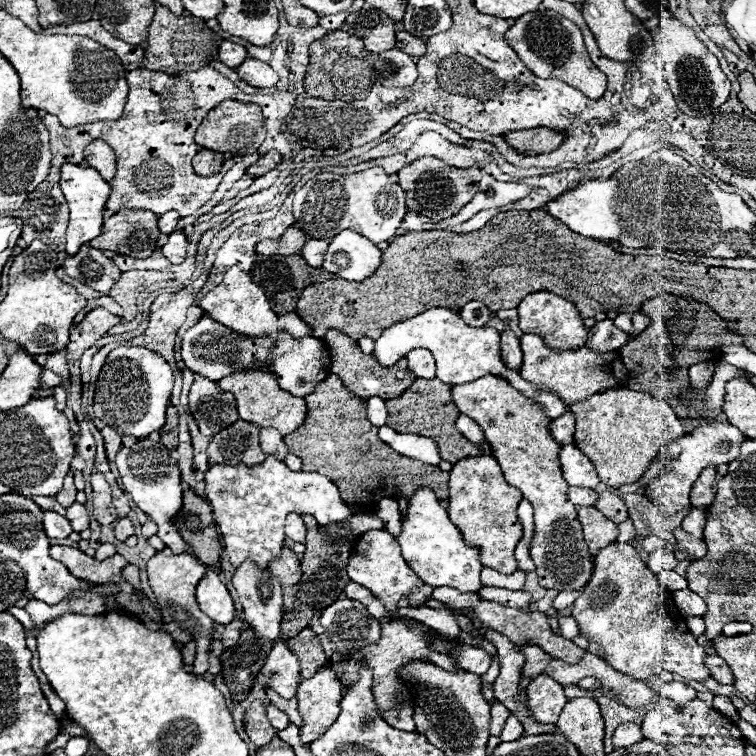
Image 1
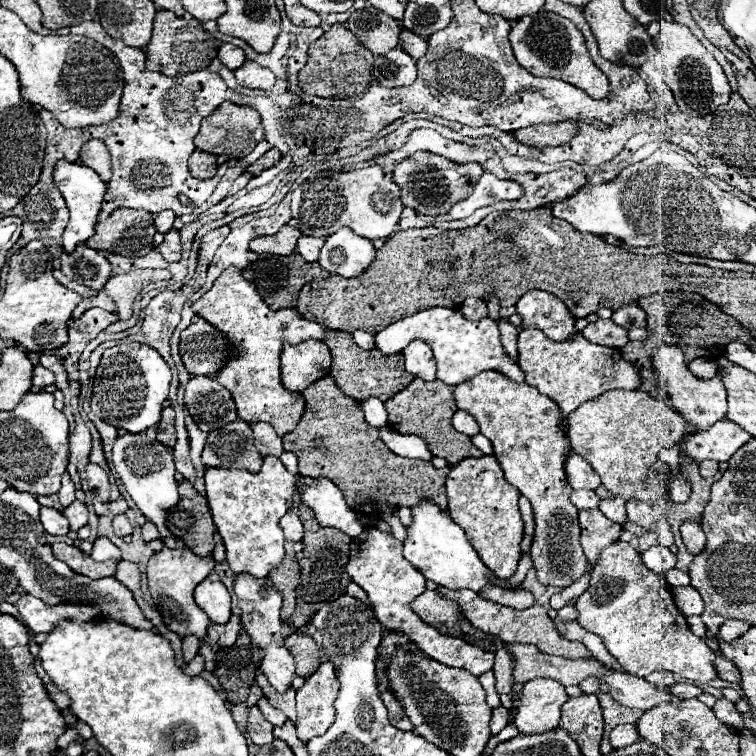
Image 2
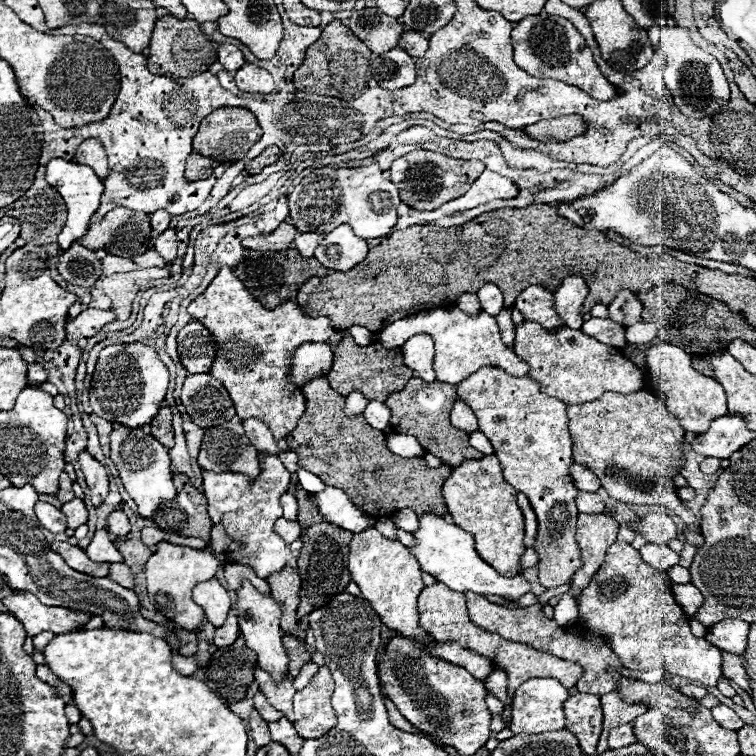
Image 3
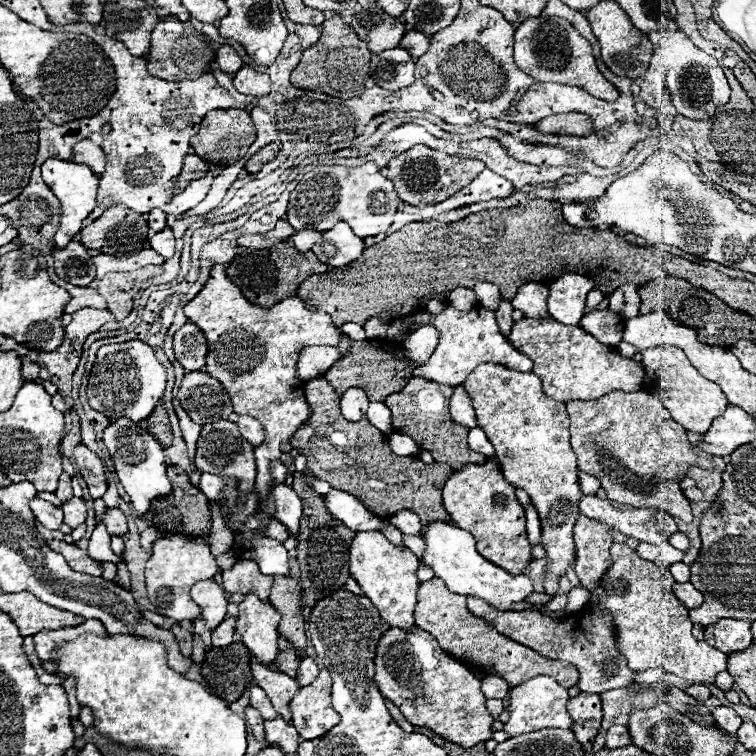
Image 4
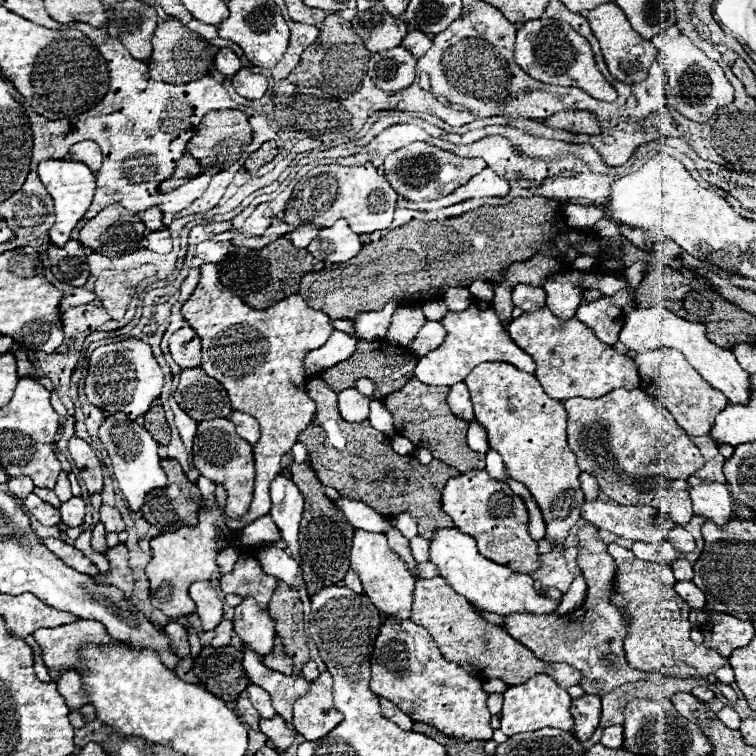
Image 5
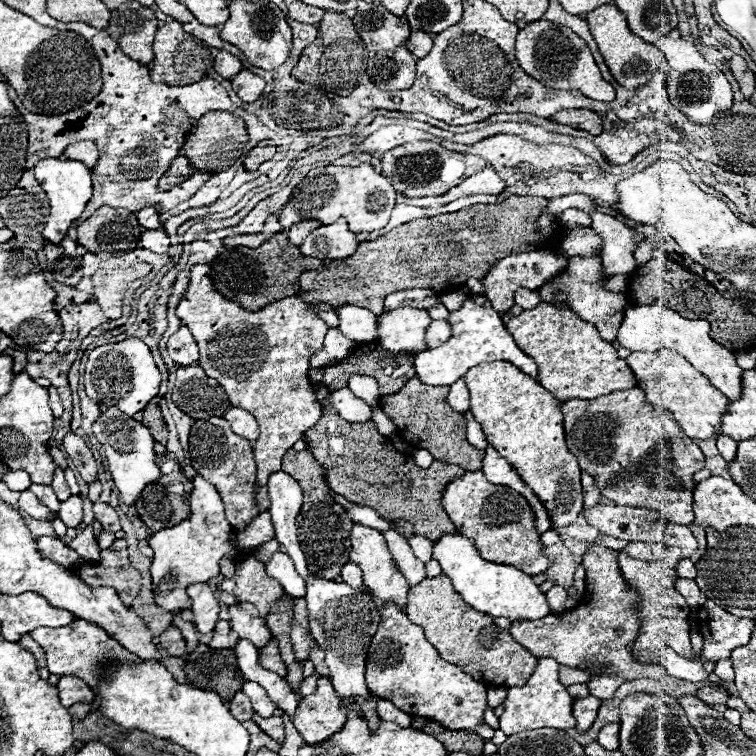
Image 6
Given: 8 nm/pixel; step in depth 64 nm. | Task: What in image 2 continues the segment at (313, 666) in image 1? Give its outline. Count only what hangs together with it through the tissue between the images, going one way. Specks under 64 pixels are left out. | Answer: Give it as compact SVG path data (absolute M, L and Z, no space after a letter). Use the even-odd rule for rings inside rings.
M290 634L284 640L286 648L296 660L296 674L308 678L320 666L320 646L308 634Z

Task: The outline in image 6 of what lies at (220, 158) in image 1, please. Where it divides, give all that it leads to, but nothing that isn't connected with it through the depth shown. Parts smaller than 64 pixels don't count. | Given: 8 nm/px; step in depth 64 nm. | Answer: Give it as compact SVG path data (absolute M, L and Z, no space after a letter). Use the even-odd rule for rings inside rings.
M178 156L172 162L172 168L166 172L166 176L190 176L190 174L196 174L196 172L200 172L200 170L194 168L186 156Z

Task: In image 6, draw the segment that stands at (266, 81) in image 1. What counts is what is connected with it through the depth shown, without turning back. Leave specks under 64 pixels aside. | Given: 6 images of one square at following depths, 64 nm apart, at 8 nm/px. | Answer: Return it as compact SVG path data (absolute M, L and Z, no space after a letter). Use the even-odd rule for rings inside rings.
M242 70L242 72L238 72L236 76L232 76L230 82L232 82L234 92L236 92L244 102L254 102L254 100L258 100L258 98L262 96L264 84L266 84L264 78L256 76L256 74L248 72L248 70Z

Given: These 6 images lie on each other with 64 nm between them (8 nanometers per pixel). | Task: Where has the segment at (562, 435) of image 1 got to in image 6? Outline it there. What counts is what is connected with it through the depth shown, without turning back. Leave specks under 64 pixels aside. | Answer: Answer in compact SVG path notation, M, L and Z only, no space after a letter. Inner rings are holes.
M540 302L534 310L512 316L506 328L516 344L538 364L538 382L560 402L572 398L598 398L636 386L628 362L616 354L610 342L600 338L592 324L580 320L572 310L558 310L552 304Z

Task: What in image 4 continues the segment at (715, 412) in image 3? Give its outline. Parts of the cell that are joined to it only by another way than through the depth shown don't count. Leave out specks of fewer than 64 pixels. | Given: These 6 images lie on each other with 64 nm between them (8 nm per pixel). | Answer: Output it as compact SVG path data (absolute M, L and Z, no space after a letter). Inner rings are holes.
M660 344L648 350L642 350L642 366L646 370L644 378L644 390L650 394L656 394L664 406L670 410L672 418L682 424L688 432L704 434L708 432L712 420L724 412L728 406L724 392L718 384L712 384L708 378L704 378L688 360L688 356L678 348L670 344Z

